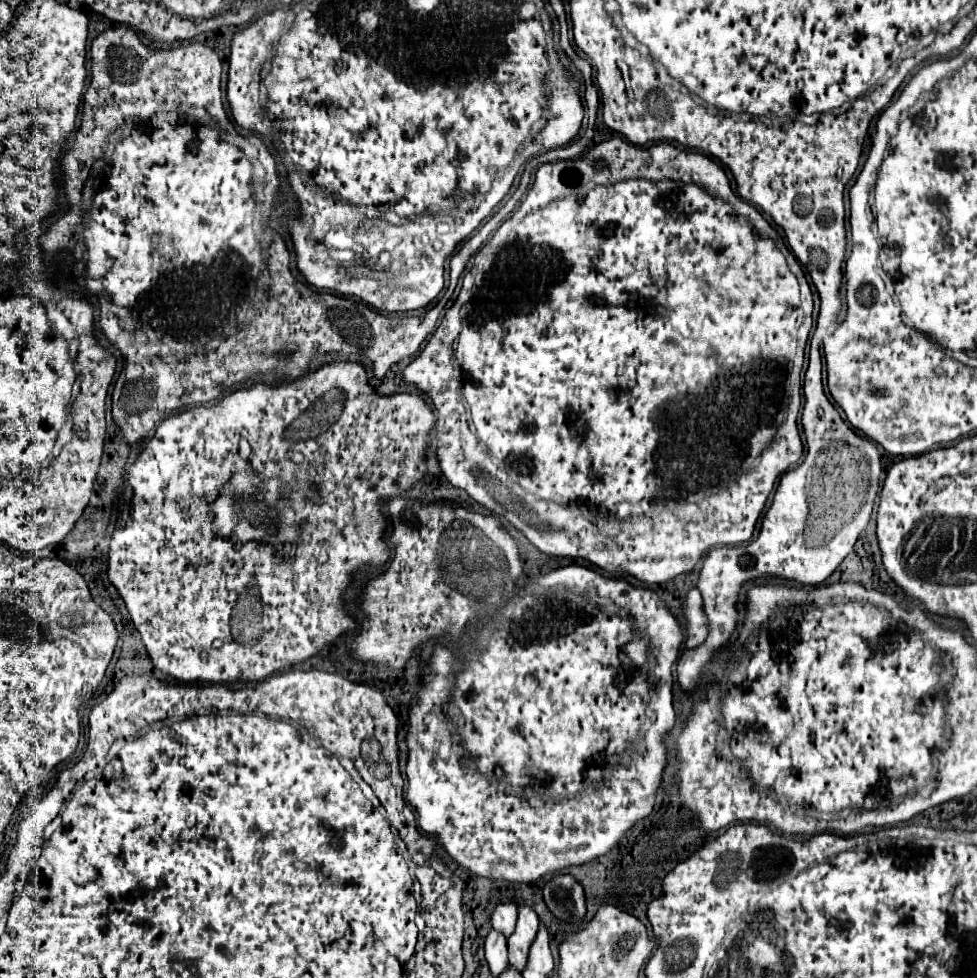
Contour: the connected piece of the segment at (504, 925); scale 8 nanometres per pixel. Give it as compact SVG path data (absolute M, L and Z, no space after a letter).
M498 903L496 909L492 911L492 927L500 929L500 933L508 937L514 931L516 917L518 917L516 903Z

